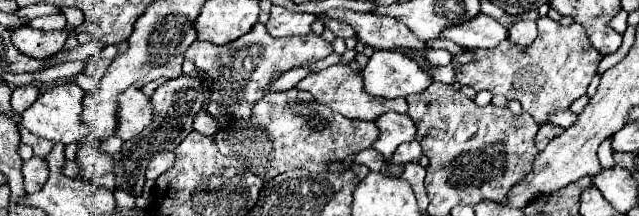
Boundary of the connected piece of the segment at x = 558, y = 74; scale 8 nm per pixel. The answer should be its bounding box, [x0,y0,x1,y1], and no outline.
[457,16,603,126]

